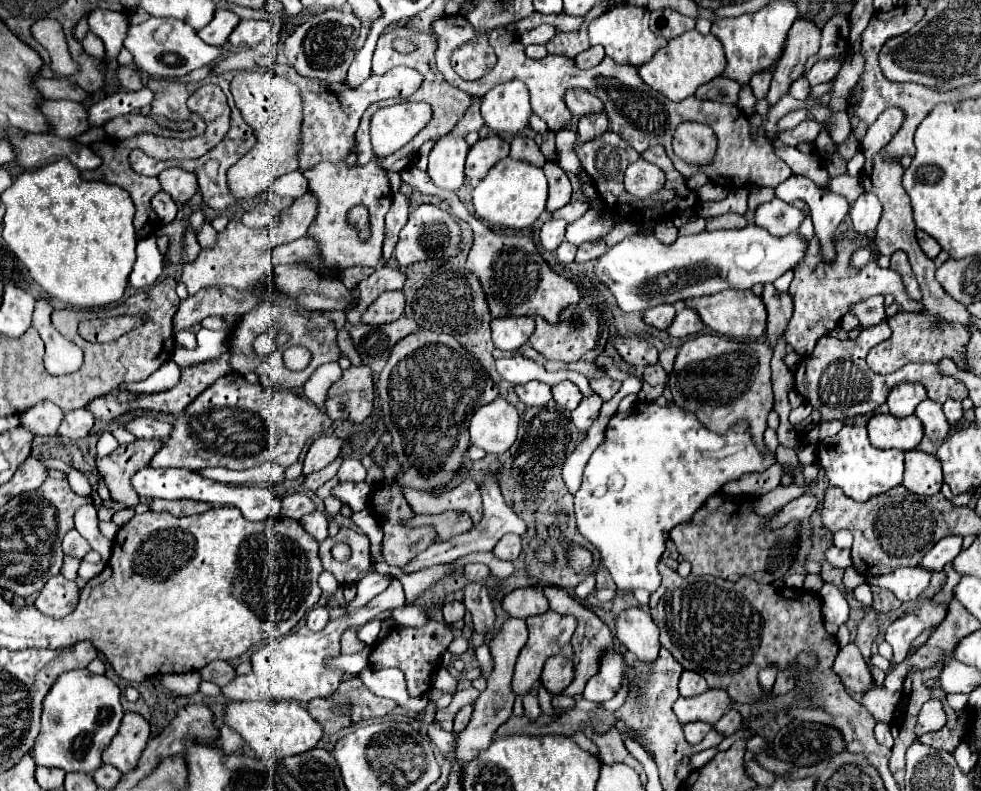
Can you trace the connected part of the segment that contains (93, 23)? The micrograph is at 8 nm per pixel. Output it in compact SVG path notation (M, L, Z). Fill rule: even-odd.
M112 11L112 15L90 15L90 31L104 41L108 59L114 59L122 49L122 41L126 39L128 21L116 11Z

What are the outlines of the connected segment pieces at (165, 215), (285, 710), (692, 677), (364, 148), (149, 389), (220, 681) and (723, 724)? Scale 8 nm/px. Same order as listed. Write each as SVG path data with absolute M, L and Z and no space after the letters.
M160 191L154 199L152 199L152 207L154 207L154 211L158 213L158 217L160 217L160 221L162 223L170 223L170 221L174 221L174 217L176 217L176 203L172 201L172 197L168 197L164 191Z
M256 701L256 703L230 703L226 707L224 723L240 733L244 743L260 757L290 757L314 749L324 737L324 731L316 719L300 703L292 701Z
M684 671L680 677L680 695L682 697L694 697L708 691L706 679L694 671Z
M390 98L373 104L364 111L362 115L362 121L360 121L360 127L358 127L358 145L360 145L360 163L370 163L372 161L372 145L370 140L370 133L368 133L368 127L370 127L370 121L374 115L374 111L381 107L391 106L396 103L400 103L395 98Z
M170 359L158 371L154 371L148 379L138 383L124 383L120 385L120 389L128 389L134 393L160 393L160 391L172 389L178 383L178 379L180 379L180 367L174 363L174 359Z
M212 661L200 671L200 675L204 681L212 681L212 683L224 687L236 677L236 669L228 661Z
M731 709L714 725L714 729L716 729L718 733L722 733L724 737L728 737L728 735L732 735L732 733L738 729L740 721L742 721L740 713L735 709Z

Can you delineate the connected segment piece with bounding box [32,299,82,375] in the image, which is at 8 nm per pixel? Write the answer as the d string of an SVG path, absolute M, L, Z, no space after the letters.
M40 299L34 309L32 327L40 333L42 341L46 343L46 355L44 355L46 371L52 375L66 375L78 371L82 365L82 351L54 329L50 315L52 315L50 303Z

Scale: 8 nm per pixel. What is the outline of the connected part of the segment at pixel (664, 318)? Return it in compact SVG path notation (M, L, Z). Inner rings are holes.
M660 305L660 307L652 307L652 309L644 311L642 319L644 319L646 325L664 331L664 329L670 327L674 315L676 315L676 309L672 305Z

